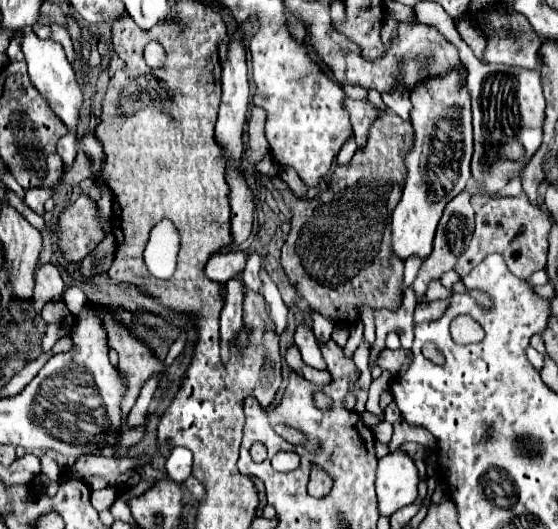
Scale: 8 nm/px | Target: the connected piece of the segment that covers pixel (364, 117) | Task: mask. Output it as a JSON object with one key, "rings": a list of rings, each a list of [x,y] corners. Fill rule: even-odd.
{"rings":[[[345,99],[345,111],[351,117],[351,127],[357,137],[357,145],[365,145],[365,135],[369,129],[369,123],[373,121],[373,115],[377,115],[377,107],[373,107],[369,101],[353,101]]]}

